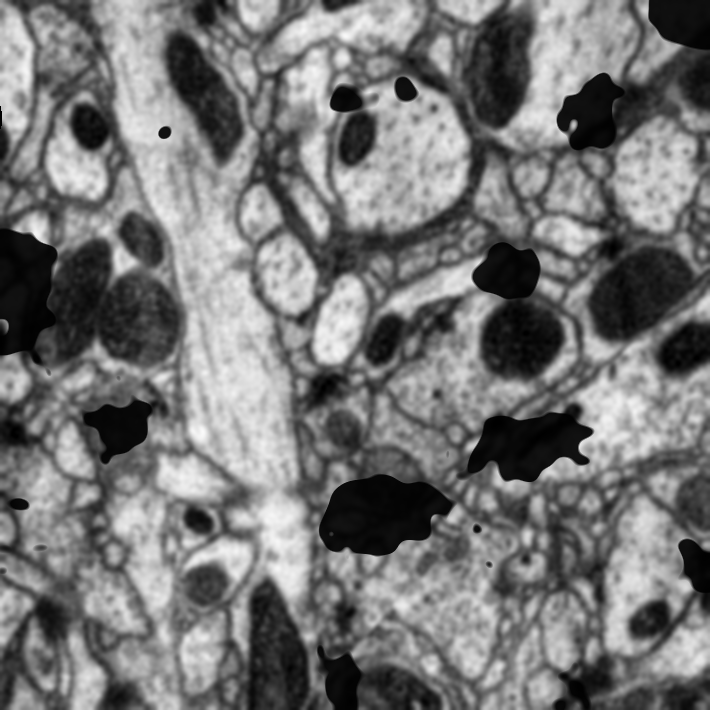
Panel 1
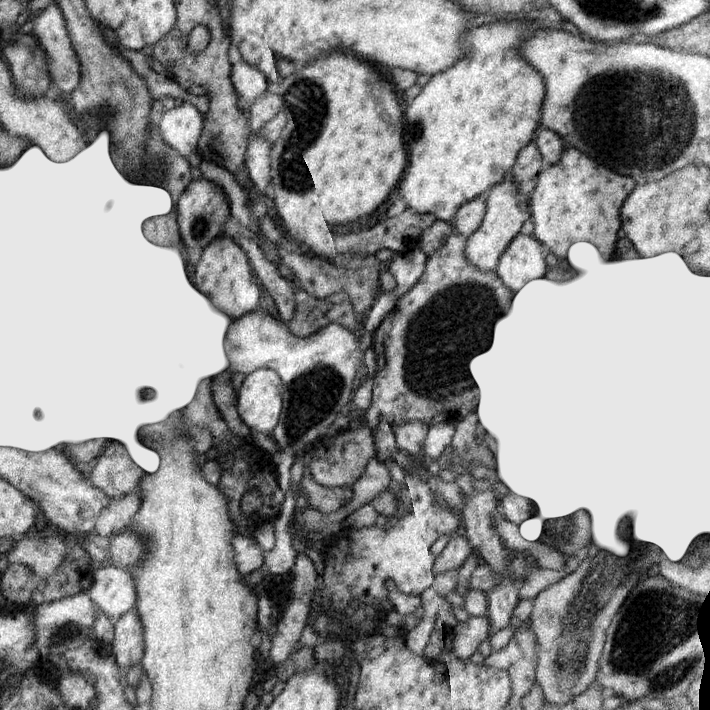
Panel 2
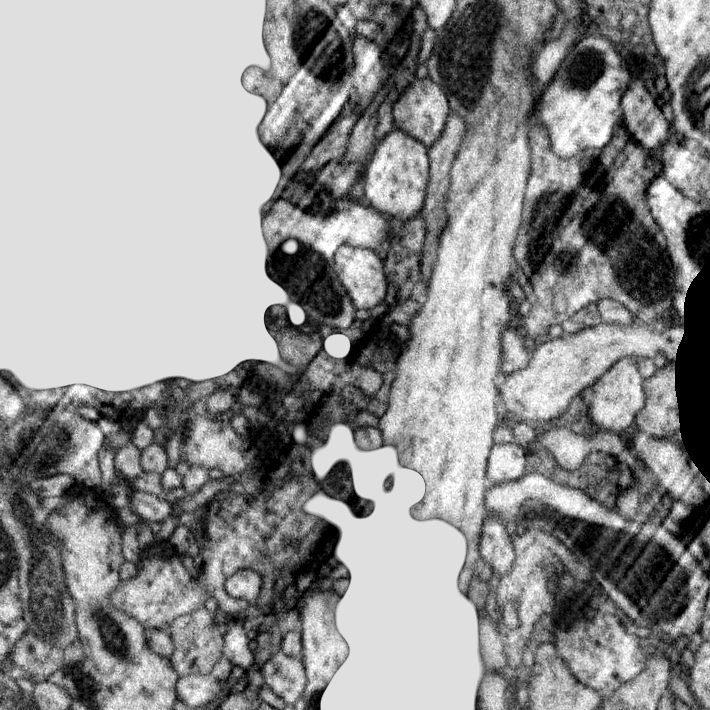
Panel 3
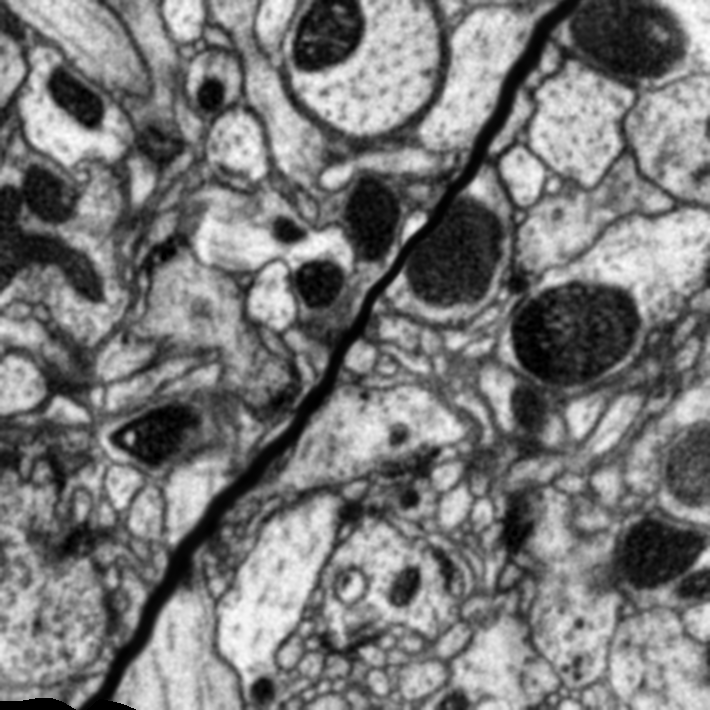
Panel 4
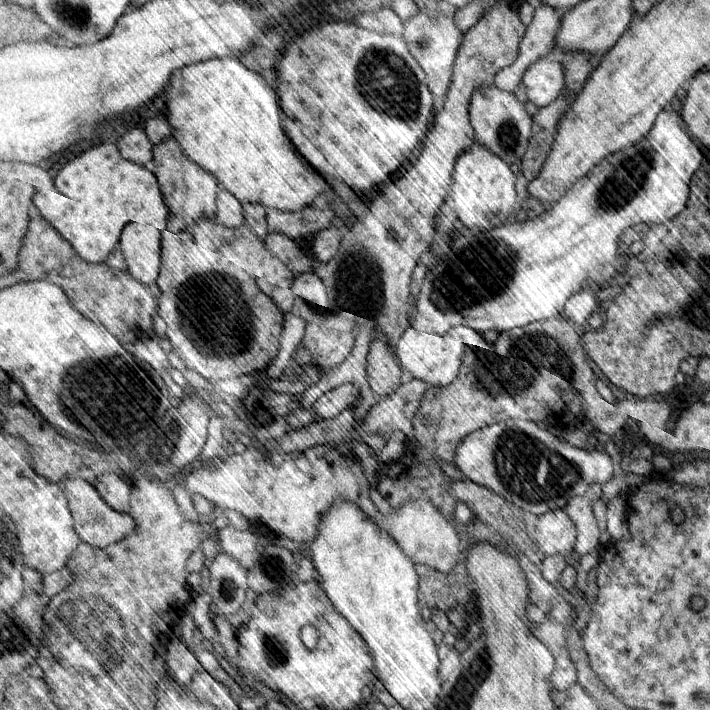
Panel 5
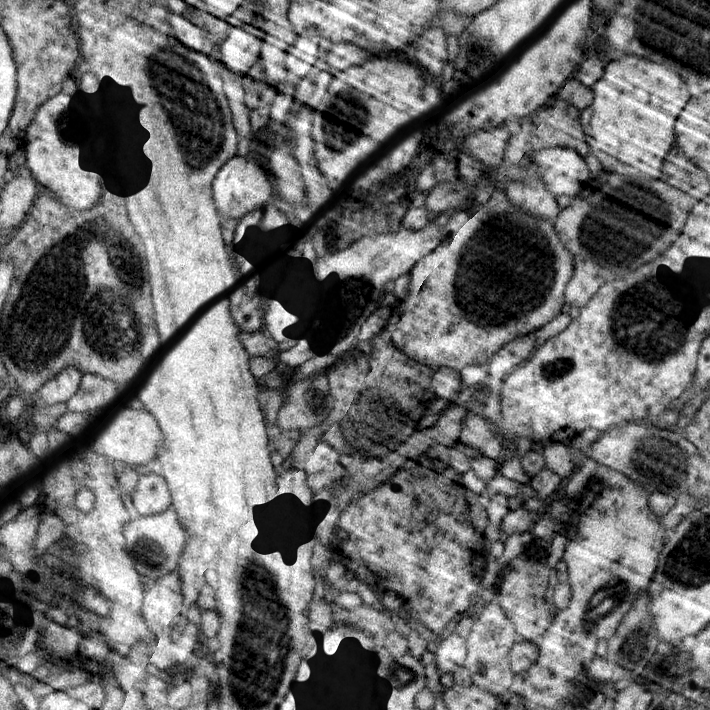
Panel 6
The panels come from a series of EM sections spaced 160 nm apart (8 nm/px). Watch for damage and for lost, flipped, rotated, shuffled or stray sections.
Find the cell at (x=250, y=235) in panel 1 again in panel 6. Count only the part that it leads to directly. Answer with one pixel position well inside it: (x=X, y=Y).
(x=242, y=187)

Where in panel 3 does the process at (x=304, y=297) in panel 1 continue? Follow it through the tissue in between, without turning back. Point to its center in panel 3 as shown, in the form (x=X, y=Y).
(x=398, y=175)

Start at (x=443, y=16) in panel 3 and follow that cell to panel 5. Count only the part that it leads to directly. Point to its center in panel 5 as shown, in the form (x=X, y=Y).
(x=544, y=80)

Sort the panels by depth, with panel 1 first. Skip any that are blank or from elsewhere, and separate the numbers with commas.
1, 6, 3, 2, 4, 5

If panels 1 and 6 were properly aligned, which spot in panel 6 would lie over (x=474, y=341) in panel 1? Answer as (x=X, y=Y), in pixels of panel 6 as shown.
(x=457, y=279)

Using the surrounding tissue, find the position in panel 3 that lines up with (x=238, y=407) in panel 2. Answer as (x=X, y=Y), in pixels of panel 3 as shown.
(x=386, y=289)

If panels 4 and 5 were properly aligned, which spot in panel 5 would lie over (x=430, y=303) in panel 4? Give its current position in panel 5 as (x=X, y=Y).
(x=242, y=365)

